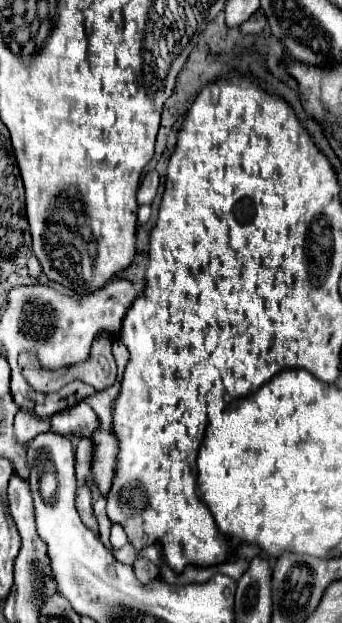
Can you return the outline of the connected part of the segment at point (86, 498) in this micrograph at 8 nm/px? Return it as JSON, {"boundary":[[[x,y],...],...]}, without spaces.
{"boundary":[[[88,484],[76,488],[76,508],[78,508],[80,518],[84,518],[84,524],[92,526],[92,530],[98,532],[98,522],[96,522],[96,518],[92,514],[92,494],[90,494]]]}

